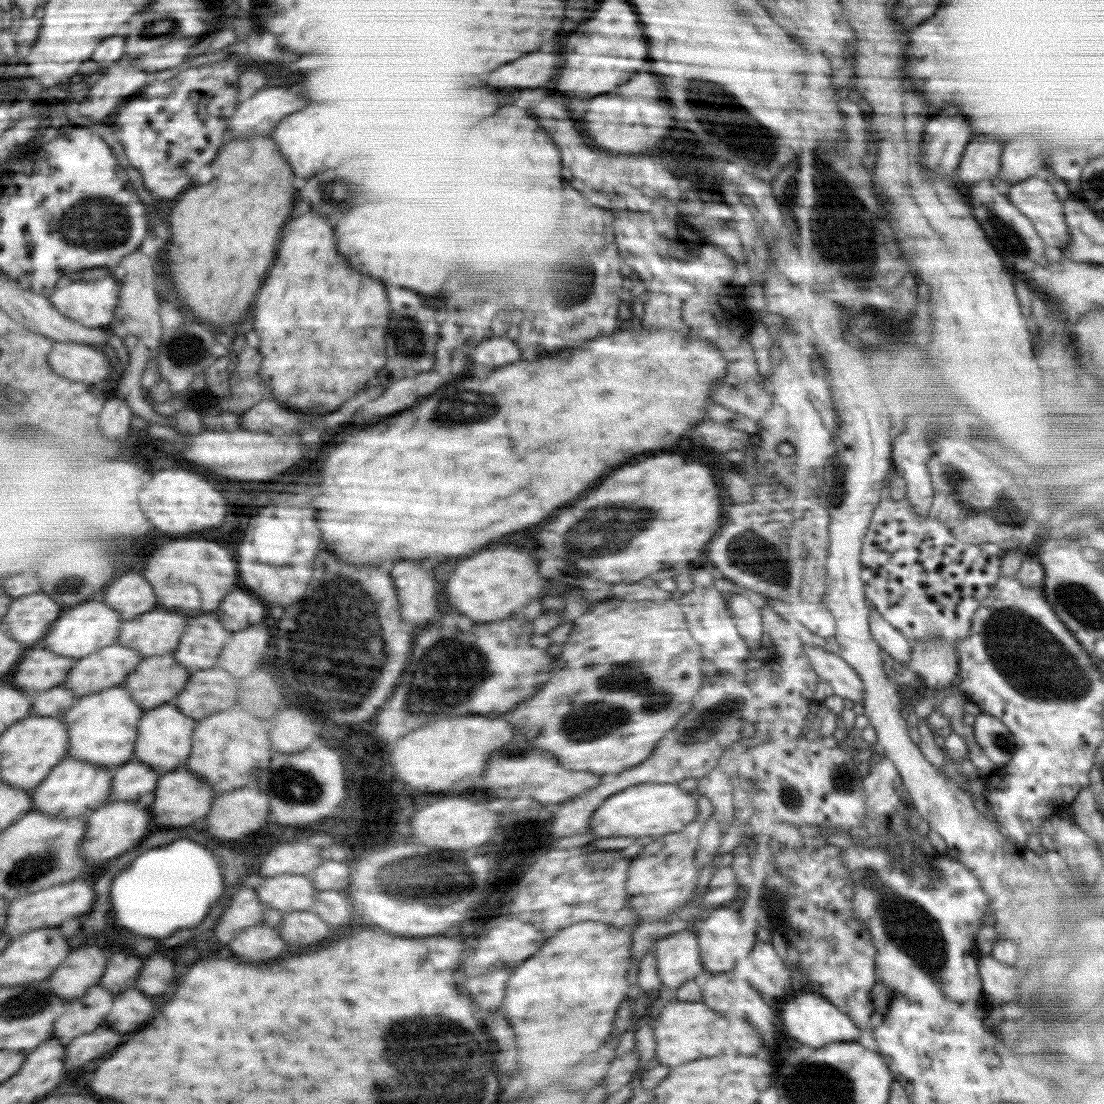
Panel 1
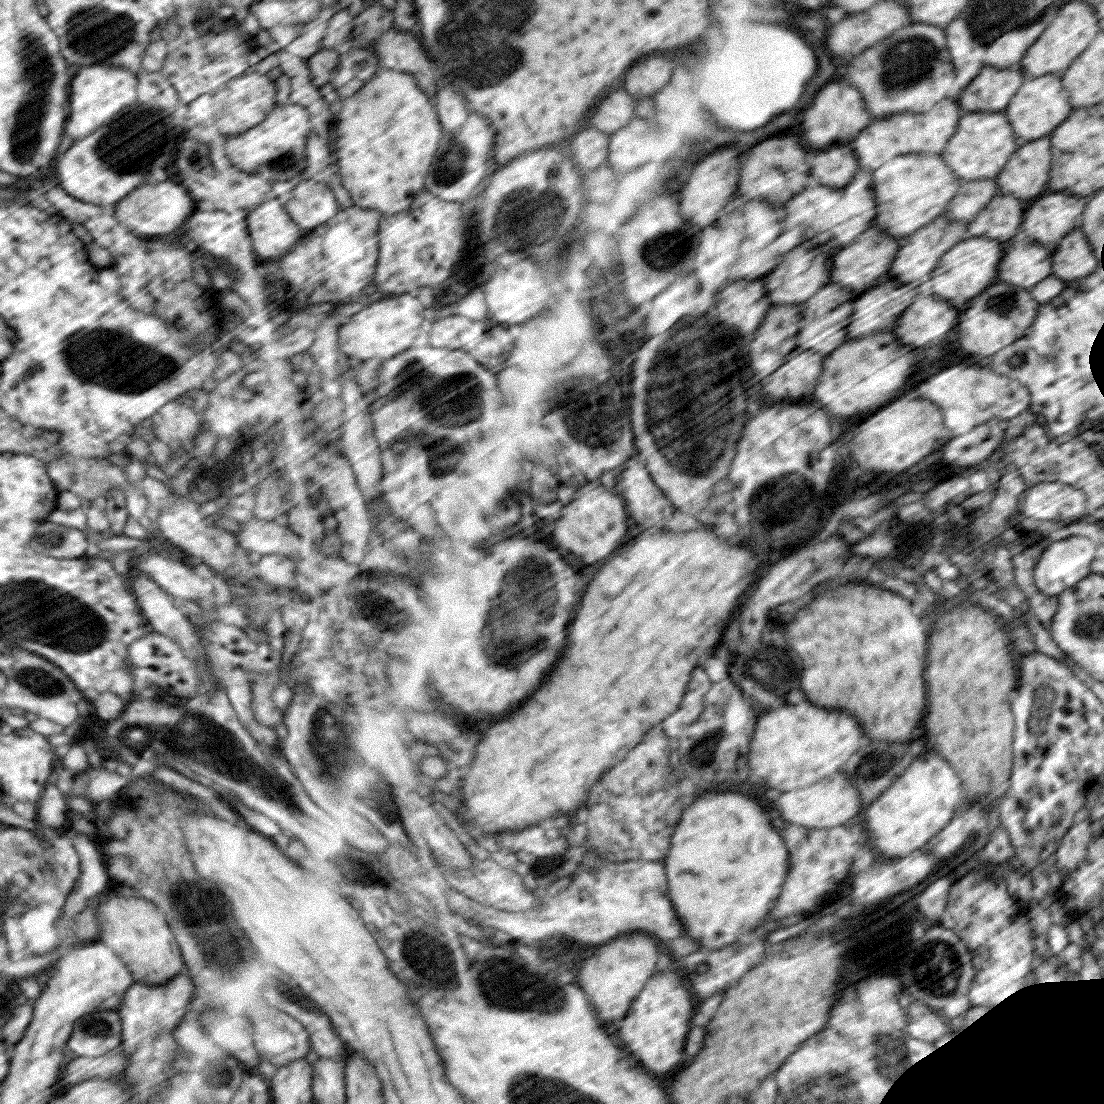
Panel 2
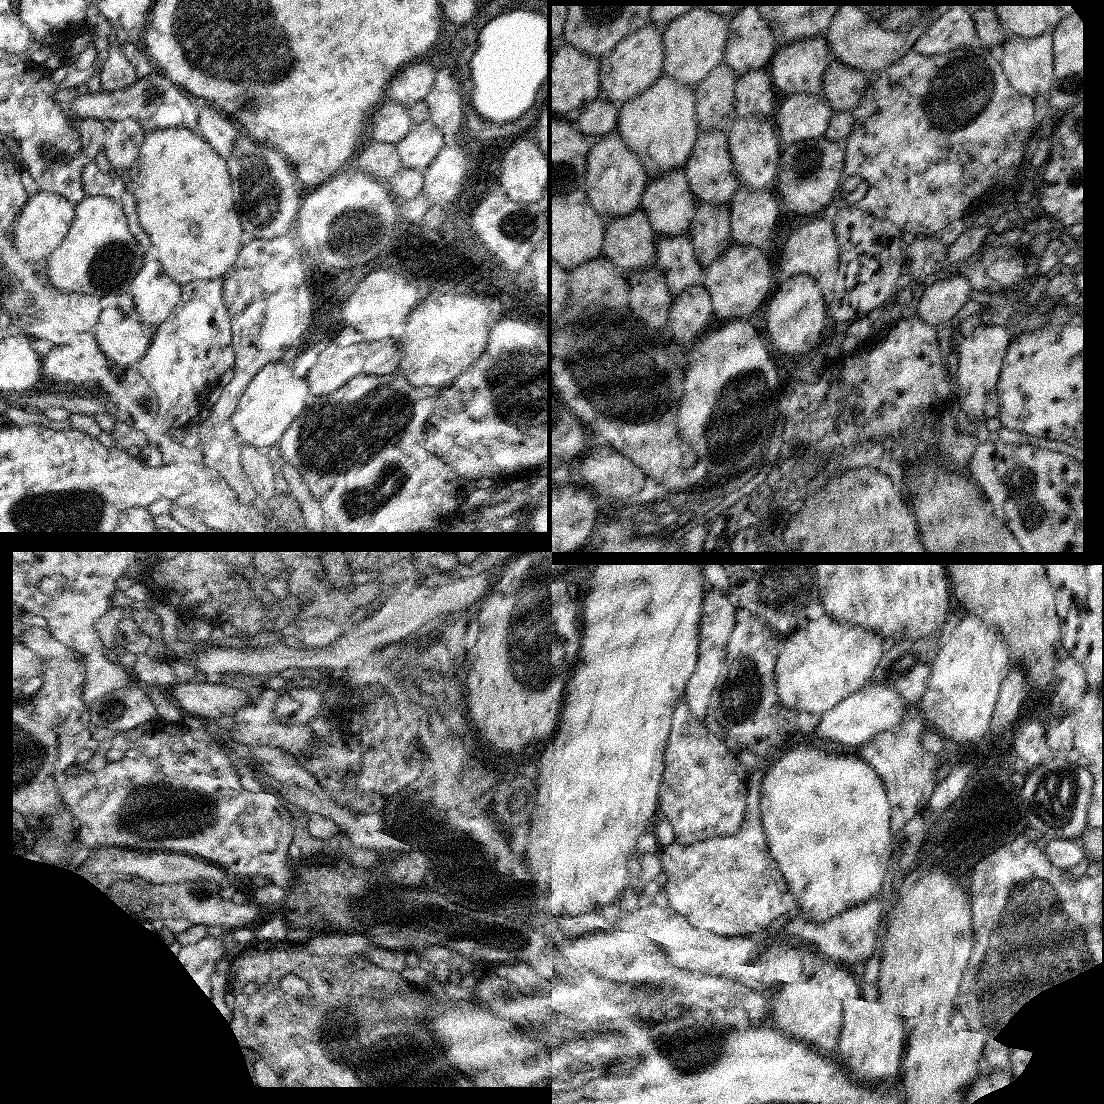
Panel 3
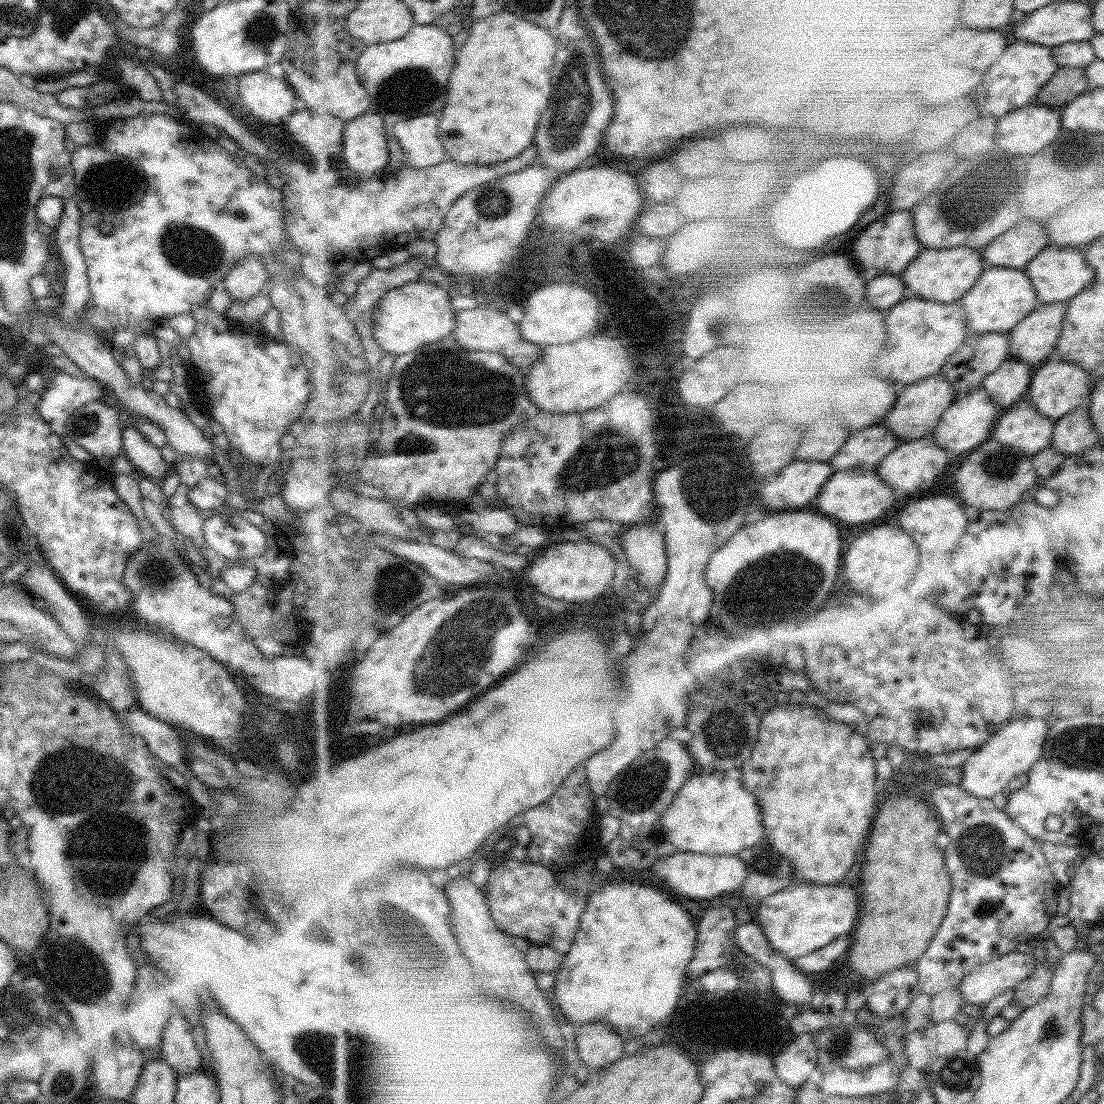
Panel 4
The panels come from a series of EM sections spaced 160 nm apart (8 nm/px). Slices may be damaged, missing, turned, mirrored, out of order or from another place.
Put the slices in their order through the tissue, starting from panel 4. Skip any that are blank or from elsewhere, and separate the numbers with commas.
4, 3, 2, 1

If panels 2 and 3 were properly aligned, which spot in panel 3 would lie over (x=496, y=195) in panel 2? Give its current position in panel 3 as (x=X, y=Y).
(x=318, y=222)

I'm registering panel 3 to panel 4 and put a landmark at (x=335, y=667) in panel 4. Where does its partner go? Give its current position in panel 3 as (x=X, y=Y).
(x=450, y=752)

